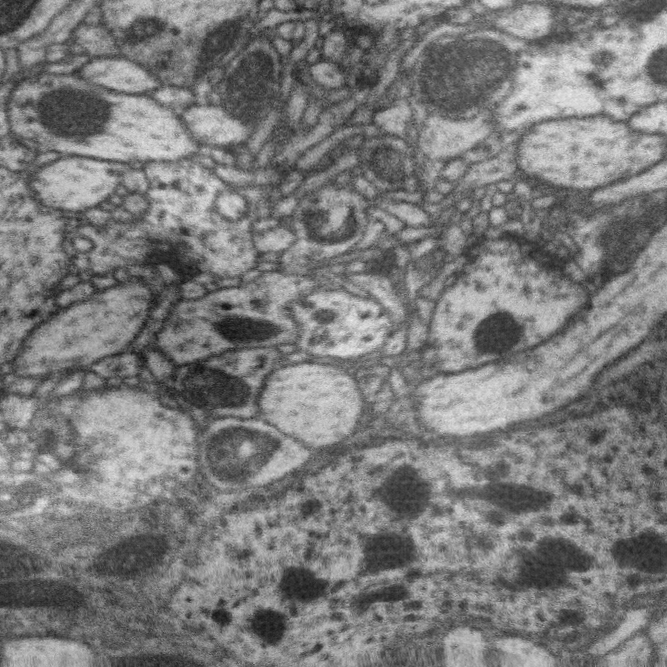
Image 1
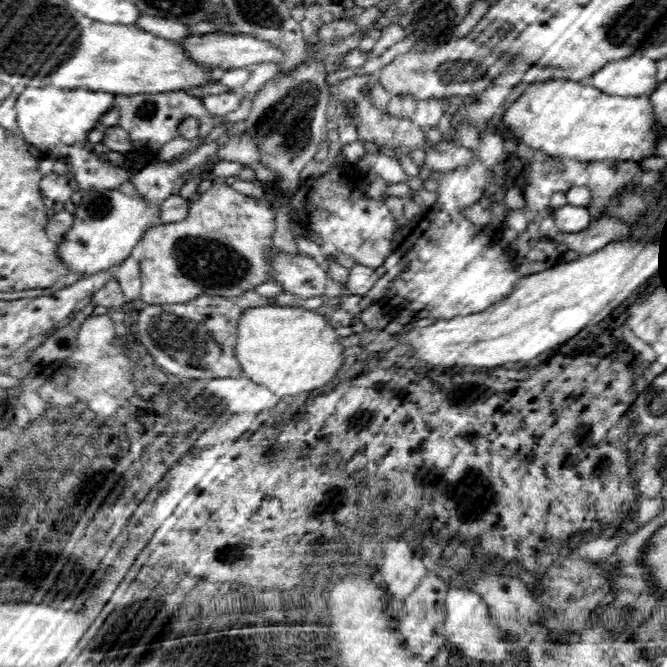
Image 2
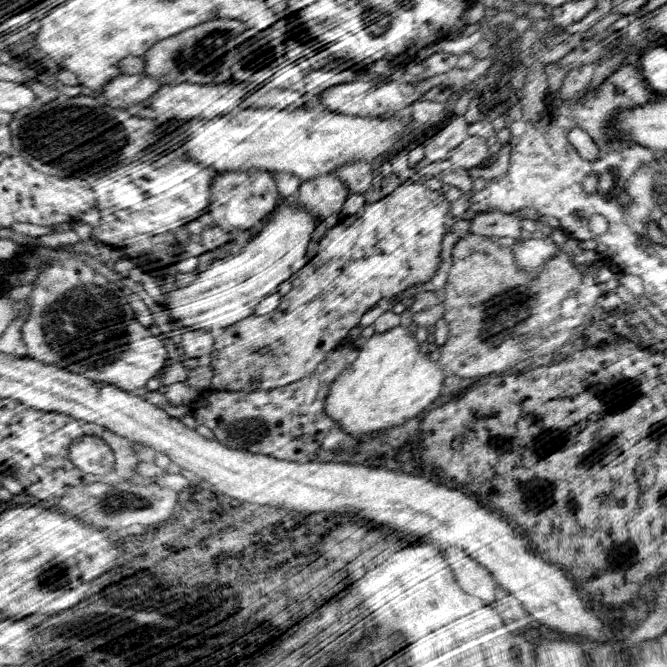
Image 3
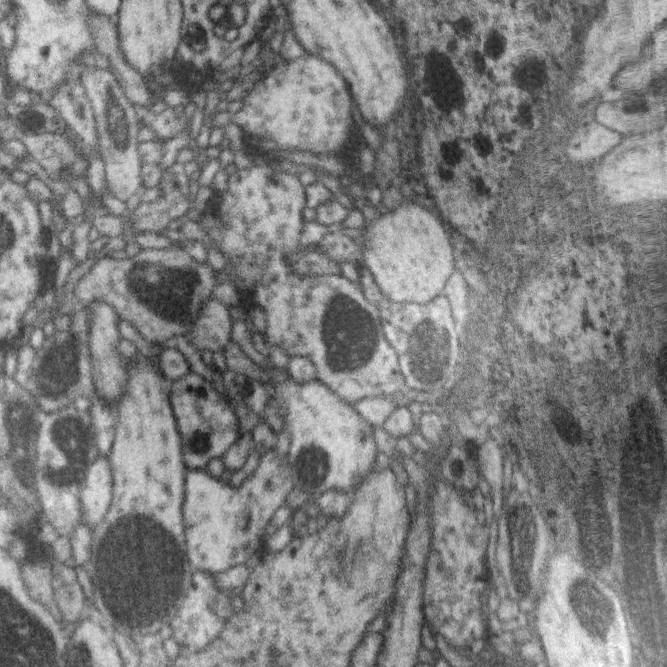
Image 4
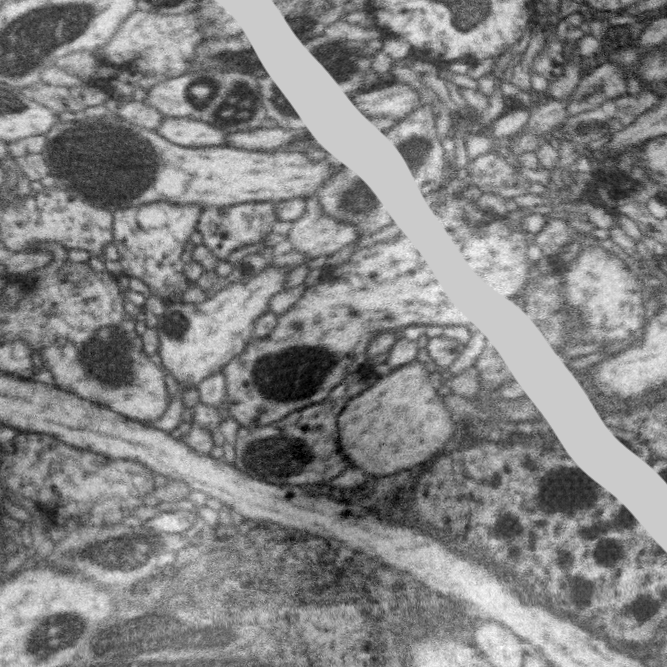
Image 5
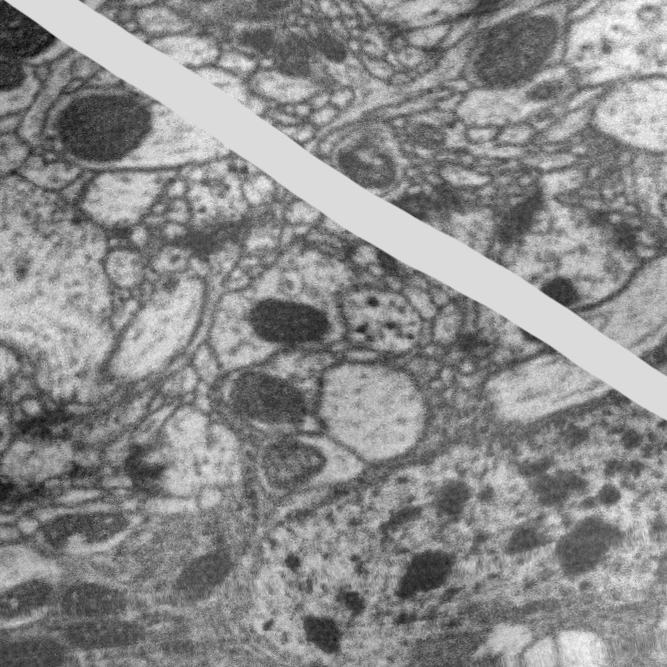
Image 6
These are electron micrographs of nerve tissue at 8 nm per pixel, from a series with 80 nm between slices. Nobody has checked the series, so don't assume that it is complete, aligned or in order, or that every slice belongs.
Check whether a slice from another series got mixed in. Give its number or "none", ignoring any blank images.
none

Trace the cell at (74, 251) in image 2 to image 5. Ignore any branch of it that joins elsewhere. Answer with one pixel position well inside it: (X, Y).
(189, 341)

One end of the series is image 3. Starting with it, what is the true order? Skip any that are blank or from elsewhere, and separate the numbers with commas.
3, 5, 4, 2, 6, 1

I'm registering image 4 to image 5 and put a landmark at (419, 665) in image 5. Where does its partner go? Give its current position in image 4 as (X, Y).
(602, 213)

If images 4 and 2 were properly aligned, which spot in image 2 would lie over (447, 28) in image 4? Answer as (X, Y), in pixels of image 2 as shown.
(521, 408)

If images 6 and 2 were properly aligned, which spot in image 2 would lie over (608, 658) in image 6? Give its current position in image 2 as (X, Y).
(486, 623)

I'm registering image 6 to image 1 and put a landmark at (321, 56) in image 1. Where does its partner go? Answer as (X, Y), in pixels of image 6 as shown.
(359, 41)

